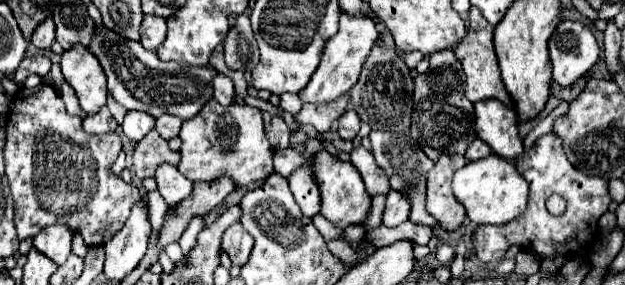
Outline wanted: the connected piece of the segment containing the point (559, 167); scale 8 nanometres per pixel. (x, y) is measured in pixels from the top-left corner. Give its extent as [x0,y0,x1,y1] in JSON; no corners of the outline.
[473,134,609,262]

